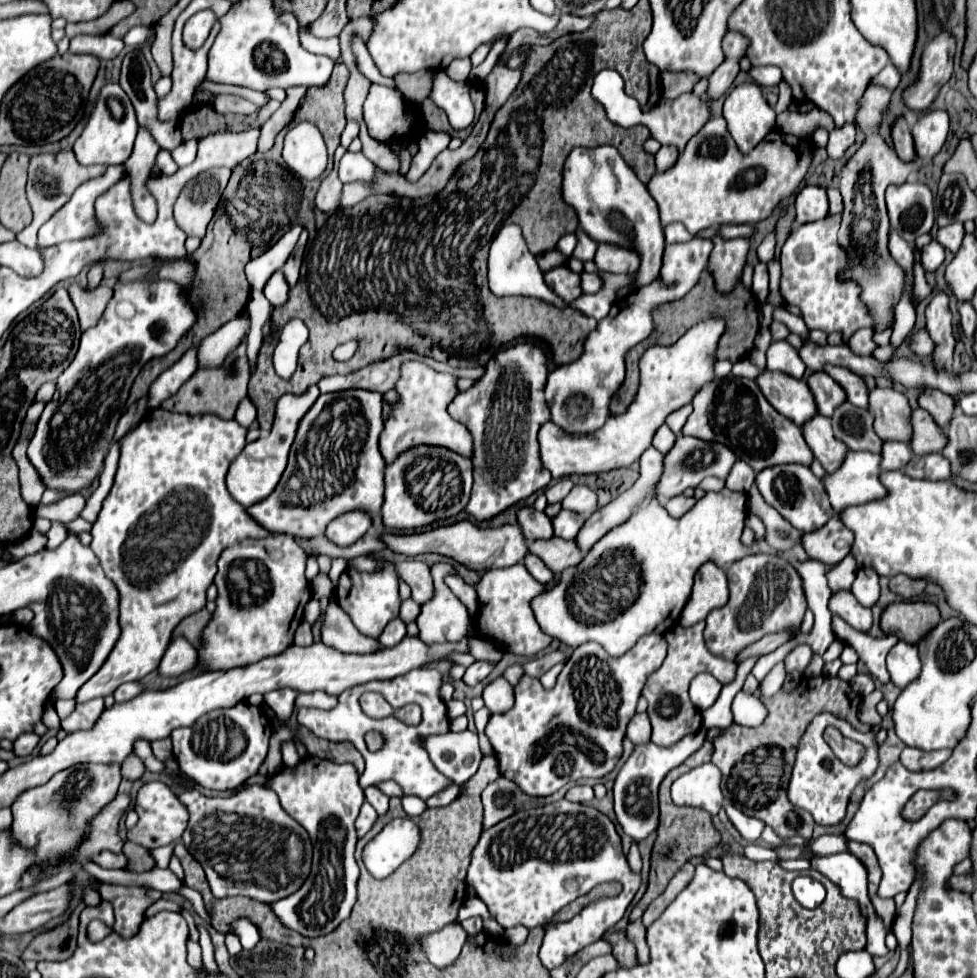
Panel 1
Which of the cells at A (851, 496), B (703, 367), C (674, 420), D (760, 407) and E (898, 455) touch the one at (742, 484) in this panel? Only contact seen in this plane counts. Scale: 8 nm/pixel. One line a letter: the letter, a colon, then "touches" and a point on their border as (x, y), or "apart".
A: apart
B: apart
C: apart
D: touches (748, 464)
E: apart

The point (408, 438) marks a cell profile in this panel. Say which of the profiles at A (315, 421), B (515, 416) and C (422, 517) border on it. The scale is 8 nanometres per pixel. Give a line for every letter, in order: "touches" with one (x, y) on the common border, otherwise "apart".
A: touches (379, 445)
B: touches (460, 422)
C: touches (430, 444)

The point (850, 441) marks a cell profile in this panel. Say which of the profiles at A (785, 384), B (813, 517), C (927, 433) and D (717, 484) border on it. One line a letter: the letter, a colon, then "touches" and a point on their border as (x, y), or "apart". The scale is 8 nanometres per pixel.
A: apart
B: apart
C: apart
D: apart

